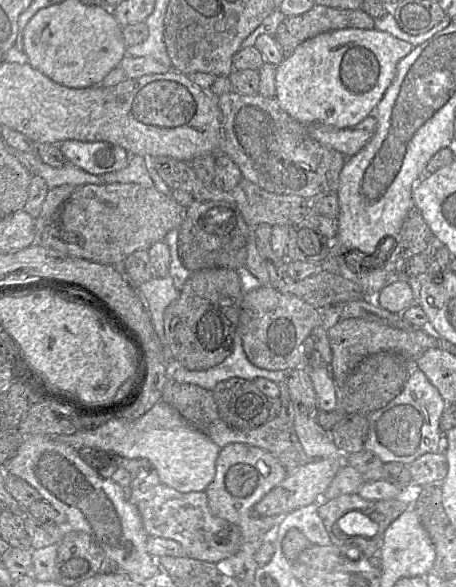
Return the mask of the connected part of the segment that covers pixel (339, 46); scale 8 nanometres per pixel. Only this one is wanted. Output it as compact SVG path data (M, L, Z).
M340 29L319 34L316 37L313 37L300 44L289 58L285 58L277 66L275 77L275 99L278 101L282 110L284 110L289 116L300 122L302 125L308 125L313 122L320 122L338 129L353 127L374 113L376 106L381 101L386 90L391 85L396 76L398 63L400 60L406 57L413 50L413 48L414 47L411 44L394 37L389 33L381 32L376 29Z

